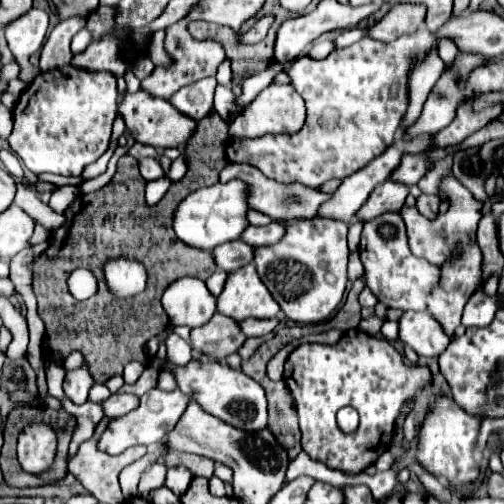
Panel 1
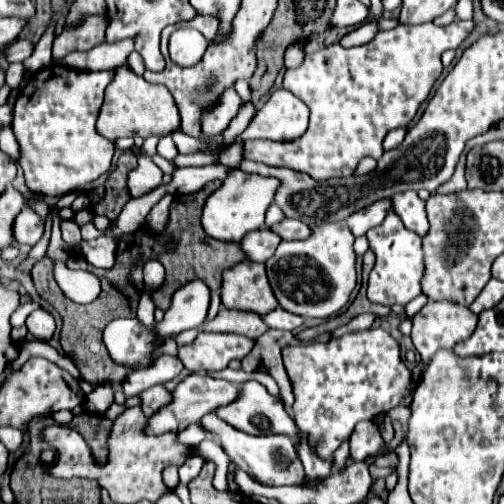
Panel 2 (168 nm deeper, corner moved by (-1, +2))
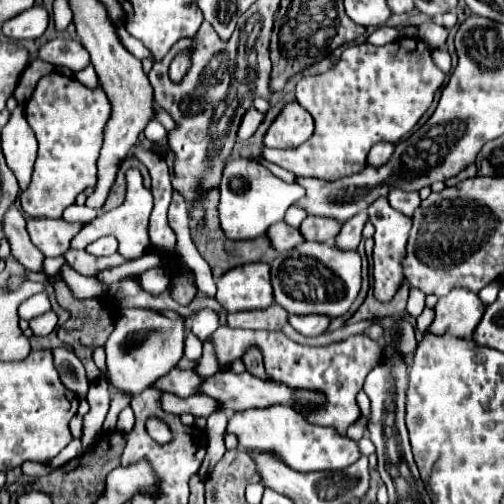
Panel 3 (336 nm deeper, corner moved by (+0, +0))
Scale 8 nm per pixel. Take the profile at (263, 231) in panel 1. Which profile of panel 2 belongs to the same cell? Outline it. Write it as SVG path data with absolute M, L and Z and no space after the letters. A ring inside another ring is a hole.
M284 218L280 224L276 224L272 228L276 228L276 232L280 232L280 236L284 240L304 240L312 234L308 224L304 224L300 220L292 220L292 218Z

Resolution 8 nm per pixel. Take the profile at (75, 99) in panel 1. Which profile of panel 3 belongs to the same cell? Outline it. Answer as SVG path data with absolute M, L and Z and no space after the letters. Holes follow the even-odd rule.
M51 72L37 82L31 98L25 102L25 118L39 142L31 184L21 192L25 214L61 218L63 210L75 202L79 192L95 186L103 126L109 114L109 100L99 86L91 90L59 72Z

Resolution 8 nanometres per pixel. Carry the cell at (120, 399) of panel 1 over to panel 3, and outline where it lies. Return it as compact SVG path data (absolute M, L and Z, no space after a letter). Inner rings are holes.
M163 392L163 410L169 414L175 414L175 416L193 414L195 418L199 418L199 416L207 418L209 414L213 414L217 410L217 402L203 394L195 394L191 398L175 398L173 394Z

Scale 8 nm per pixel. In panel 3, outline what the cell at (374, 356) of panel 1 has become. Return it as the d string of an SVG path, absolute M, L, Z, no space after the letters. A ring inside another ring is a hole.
M219 326L207 342L213 344L217 362L221 370L227 370L235 358L243 358L243 354L257 346L265 358L265 370L269 378L275 378L277 382L283 382L285 386L291 388L301 388L301 390L319 390L325 394L327 402L319 406L319 410L307 410L309 414L305 416L307 422L319 424L319 426L331 426L339 434L345 434L345 430L355 424L361 416L361 410L357 406L357 392L363 388L363 382L367 374L379 366L385 358L385 348L371 340L365 334L351 336L343 342L335 342L323 348L315 346L301 346L293 340L289 340L281 332L267 332L267 330L241 330L241 328L227 328Z

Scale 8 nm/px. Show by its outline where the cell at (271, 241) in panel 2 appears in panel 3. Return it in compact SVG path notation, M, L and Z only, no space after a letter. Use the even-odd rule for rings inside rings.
M277 222L267 230L267 238L277 254L287 254L291 248L295 248L299 242L303 242L303 236L297 228L287 226L285 222Z

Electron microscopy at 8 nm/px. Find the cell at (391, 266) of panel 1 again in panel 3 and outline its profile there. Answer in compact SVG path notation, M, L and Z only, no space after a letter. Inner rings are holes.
M379 198L369 206L369 220L375 226L375 250L373 250L373 296L379 302L391 302L391 298L397 294L403 278L403 258L407 248L407 234L411 230L411 220L397 210L393 210L387 202L387 198Z

